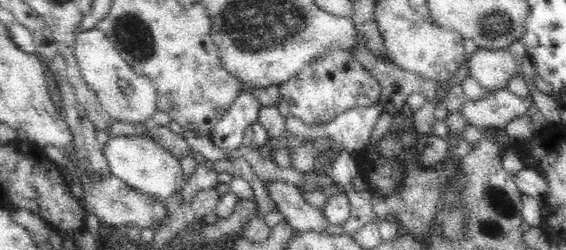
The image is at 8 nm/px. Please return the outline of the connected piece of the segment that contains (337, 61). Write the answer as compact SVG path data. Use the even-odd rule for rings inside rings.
M334 51L281 85L280 92L281 98L289 104L291 117L315 125L327 123L353 108L377 105L382 96L382 86L351 52Z

